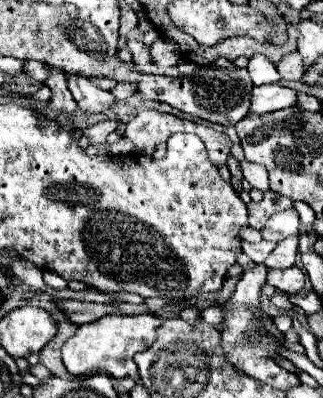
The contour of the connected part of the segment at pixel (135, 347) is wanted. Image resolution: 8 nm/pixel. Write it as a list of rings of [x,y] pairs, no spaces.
[[[137,314],[137,316],[105,316],[91,324],[81,324],[79,330],[63,344],[61,358],[69,374],[73,376],[91,376],[95,372],[105,372],[113,378],[137,378],[137,364],[133,356],[147,350],[155,342],[155,328],[163,322],[155,314]]]

